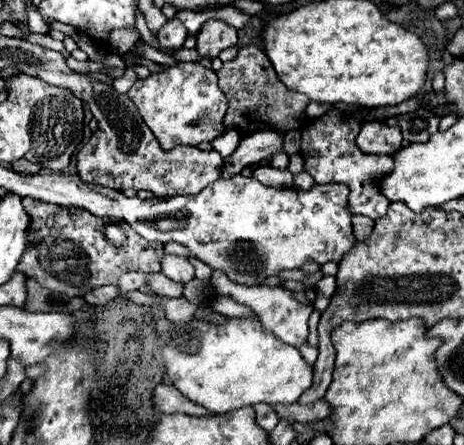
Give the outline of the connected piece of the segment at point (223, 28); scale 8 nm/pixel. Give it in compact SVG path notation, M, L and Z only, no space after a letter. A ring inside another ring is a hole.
M207 20L197 34L197 50L201 56L217 58L217 54L225 48L237 44L237 30L223 20Z

